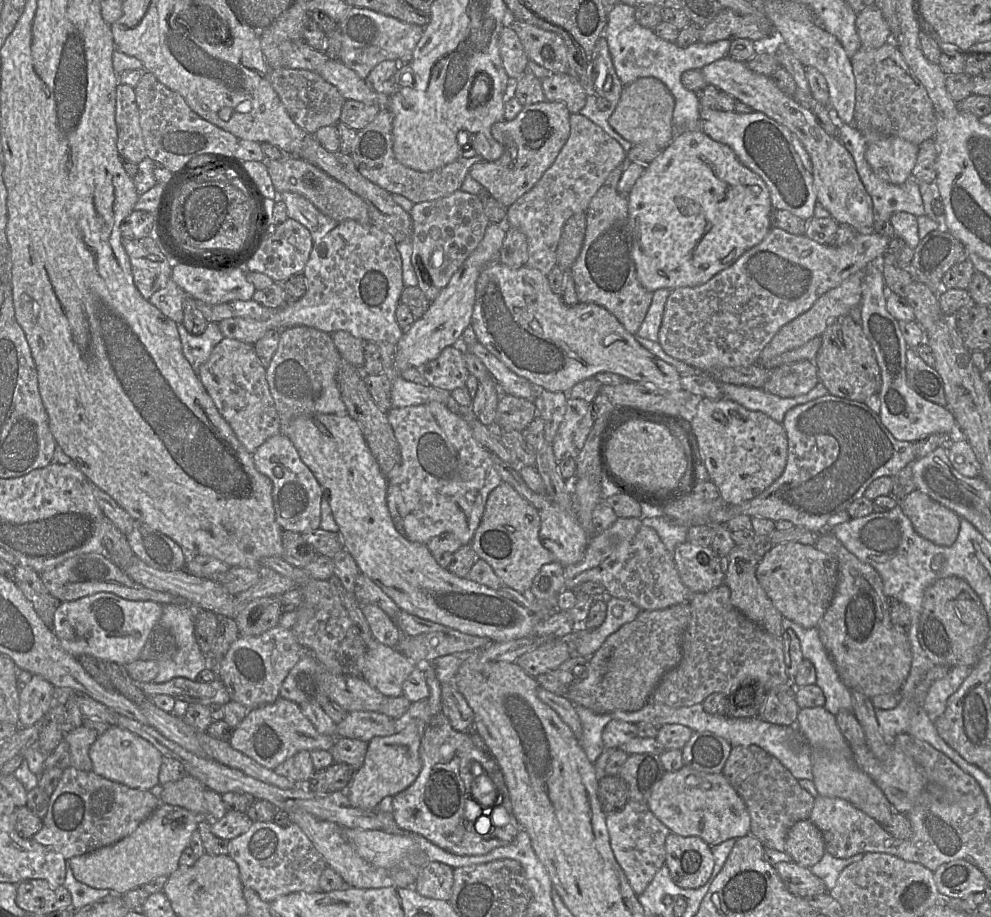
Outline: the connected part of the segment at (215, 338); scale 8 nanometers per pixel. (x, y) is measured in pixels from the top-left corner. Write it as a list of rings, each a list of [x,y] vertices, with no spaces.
[[[209,322],[205,331],[200,335],[190,334],[185,326],[177,324],[183,355],[190,363],[195,373],[211,355],[214,347],[224,339],[217,322]]]

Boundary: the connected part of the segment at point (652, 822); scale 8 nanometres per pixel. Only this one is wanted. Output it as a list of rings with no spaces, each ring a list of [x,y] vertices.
[[[630,799],[619,812],[606,814],[606,826],[614,857],[638,896],[665,864],[665,842],[670,831],[654,816],[647,804]]]

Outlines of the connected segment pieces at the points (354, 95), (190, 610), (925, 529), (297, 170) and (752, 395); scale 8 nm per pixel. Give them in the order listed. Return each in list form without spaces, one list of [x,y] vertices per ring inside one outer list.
[[[329,59],[318,70],[315,70],[327,82],[334,85],[345,99],[377,103],[386,107],[390,96],[371,89],[366,80],[340,60]]]
[[[191,604],[163,605],[163,613],[158,623],[158,627],[167,629],[173,635],[176,641],[177,650],[171,658],[158,661],[158,674],[153,680],[153,683],[166,683],[178,677],[196,681],[199,673],[209,667],[209,658],[202,653],[195,637],[197,610],[198,609]]]
[[[914,490],[899,501],[915,531],[940,546],[951,546],[960,530],[960,516],[920,490]]]
[[[285,156],[277,160],[268,160],[266,166],[278,194],[282,192],[300,194],[312,202],[323,214],[338,223],[345,220],[355,220],[362,224],[371,223],[365,201],[321,168],[297,156]]]
[[[717,382],[722,394],[722,399],[732,400],[750,411],[760,411],[782,424],[786,412],[793,407],[805,404],[828,394],[827,389],[819,383],[808,393],[791,398],[765,392],[763,389],[750,386],[741,386],[724,382]]]

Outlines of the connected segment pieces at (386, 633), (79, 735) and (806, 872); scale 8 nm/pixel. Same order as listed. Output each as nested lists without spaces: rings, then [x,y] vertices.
[[[362,605],[362,612],[368,622],[373,638],[388,647],[395,647],[403,636],[402,631],[378,606]]]
[[[80,726],[64,735],[63,739],[69,745],[70,766],[80,771],[92,771],[89,749],[98,736],[94,729],[85,726]]]
[[[793,861],[780,862],[773,866],[785,887],[794,895],[811,898],[827,892],[823,880],[813,874],[810,868],[800,866]]]

